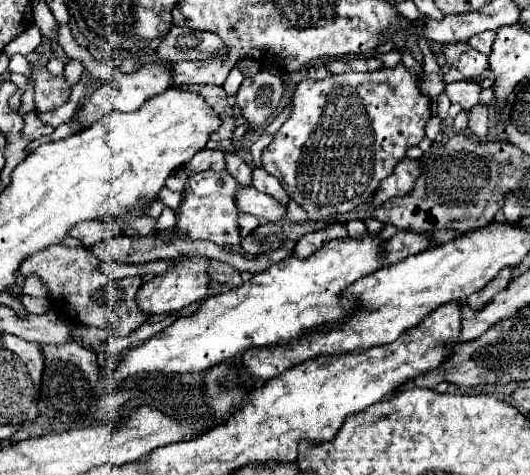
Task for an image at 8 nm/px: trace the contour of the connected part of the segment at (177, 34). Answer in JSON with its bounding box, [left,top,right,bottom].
[157,27,227,61]

